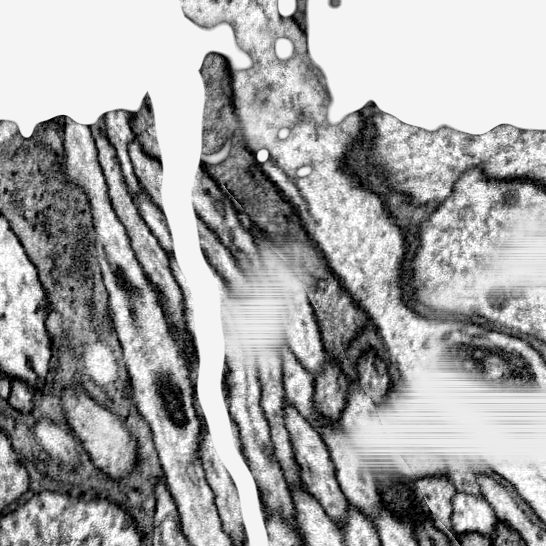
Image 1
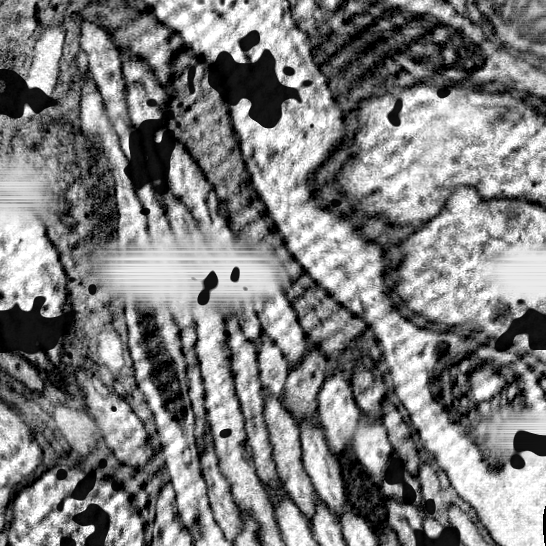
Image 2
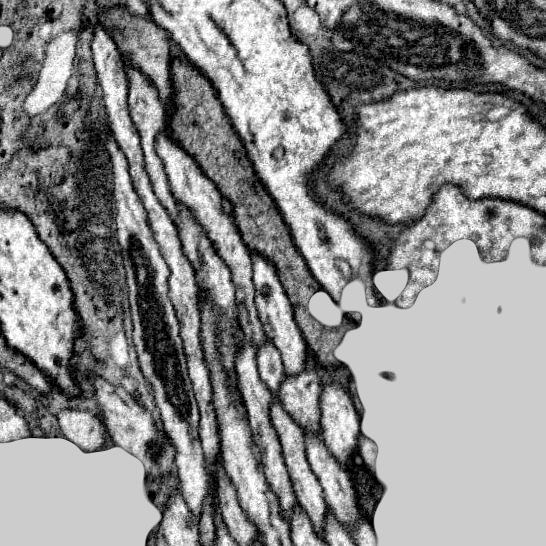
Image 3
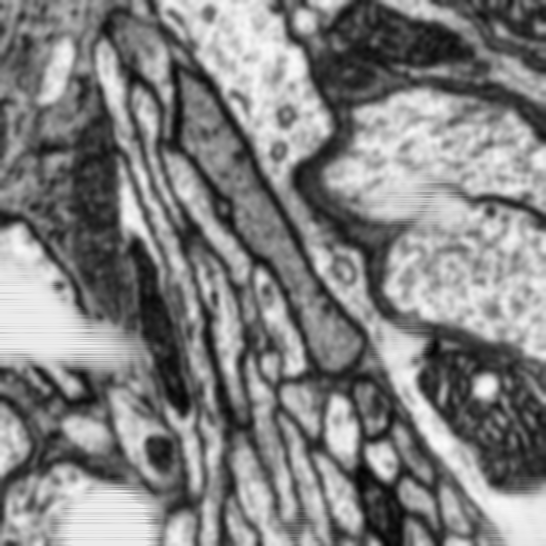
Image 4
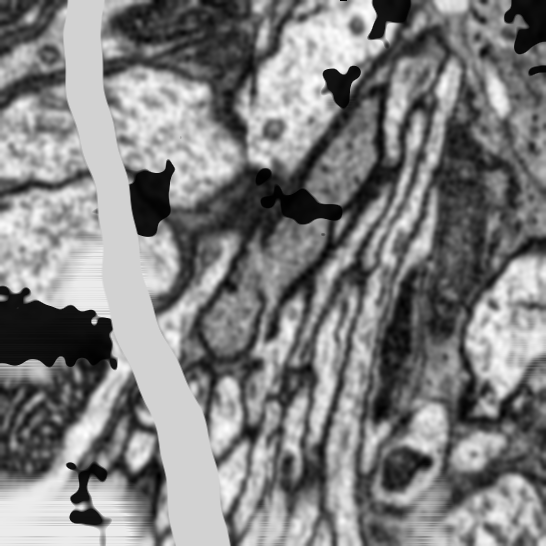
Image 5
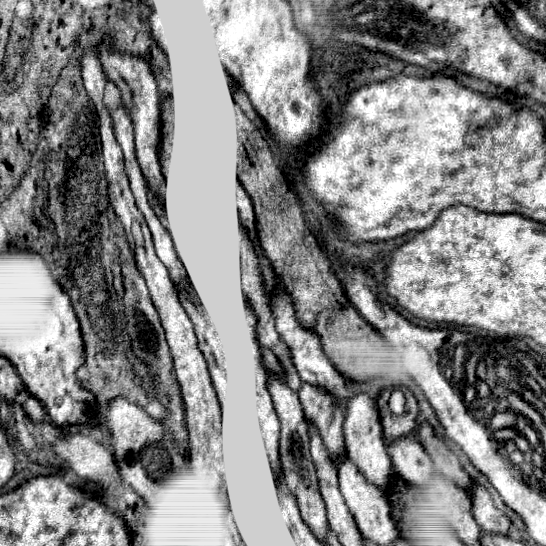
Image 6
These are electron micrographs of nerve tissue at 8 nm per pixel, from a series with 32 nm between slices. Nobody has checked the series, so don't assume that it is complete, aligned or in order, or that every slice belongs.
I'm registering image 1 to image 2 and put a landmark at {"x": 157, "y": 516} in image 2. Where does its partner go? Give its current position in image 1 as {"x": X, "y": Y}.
{"x": 158, "y": 528}

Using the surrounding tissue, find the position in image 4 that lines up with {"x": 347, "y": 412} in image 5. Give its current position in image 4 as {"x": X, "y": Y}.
{"x": 211, "y": 397}

